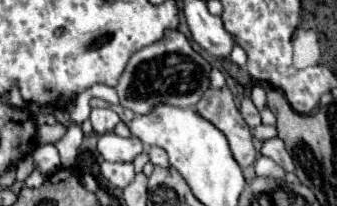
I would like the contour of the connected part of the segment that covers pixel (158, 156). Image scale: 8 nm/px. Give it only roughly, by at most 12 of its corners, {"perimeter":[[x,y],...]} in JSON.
{"perimeter":[[159,147],[149,149],[153,165],[169,169],[167,155]]}

